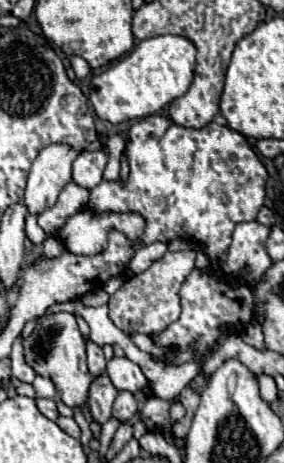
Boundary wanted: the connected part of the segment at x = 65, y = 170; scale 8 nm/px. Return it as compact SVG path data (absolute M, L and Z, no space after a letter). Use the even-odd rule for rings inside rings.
M54 143L54 145L44 147L32 163L32 169L30 169L30 175L28 175L28 185L26 185L26 195L24 195L24 205L28 207L26 235L34 245L42 245L46 241L46 233L38 227L36 217L38 217L40 211L54 205L54 201L58 199L58 193L62 191L62 187L72 179L72 161L76 159L76 155L78 155L78 151L70 149L70 145Z

